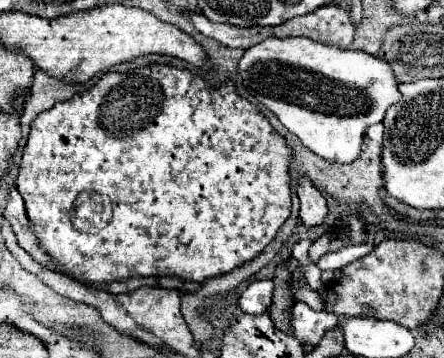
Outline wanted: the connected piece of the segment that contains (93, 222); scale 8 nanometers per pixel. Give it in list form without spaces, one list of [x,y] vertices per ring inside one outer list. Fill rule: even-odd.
[[[152,65],[138,69],[132,75],[106,73],[98,83],[82,93],[76,93],[70,101],[54,105],[52,109],[40,113],[32,121],[30,137],[22,153],[20,173],[16,187],[26,203],[28,219],[32,221],[32,231],[36,233],[44,251],[72,277],[92,283],[112,283],[130,277],[180,277],[182,281],[204,281],[210,277],[220,277],[232,269],[244,265],[264,251],[264,247],[276,237],[282,223],[290,217],[290,175],[288,167],[292,161],[292,151],[286,141],[272,129],[268,119],[250,101],[240,97],[232,83],[220,89],[210,87],[200,75],[188,69],[176,69],[170,65]]]

